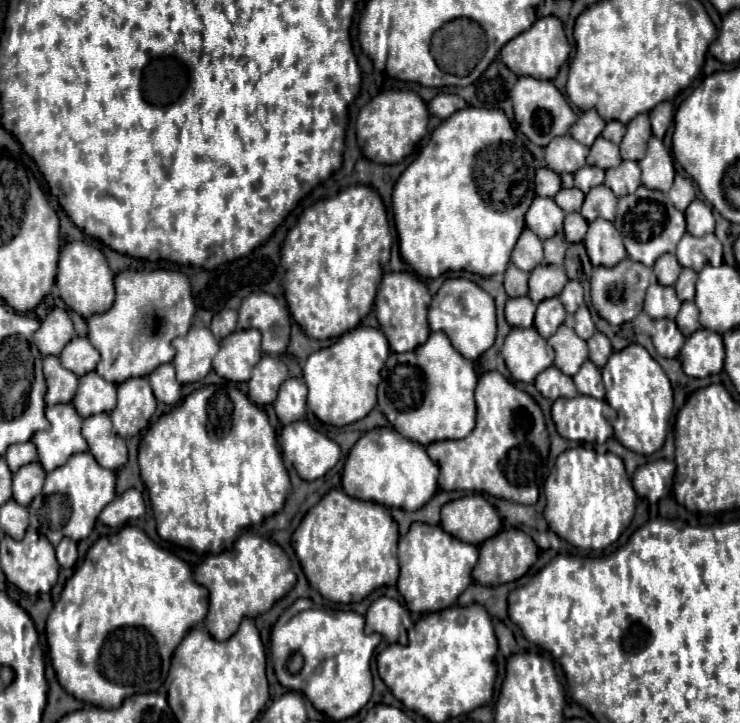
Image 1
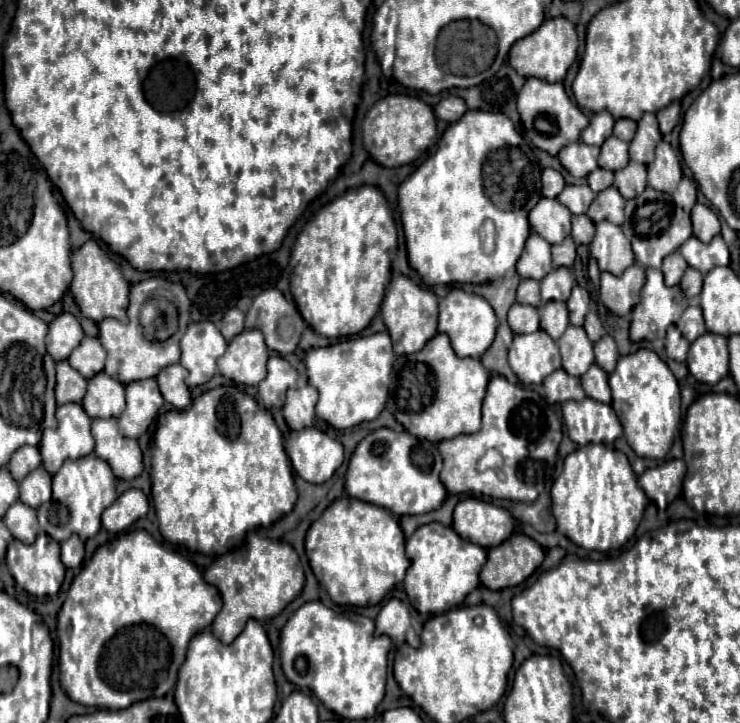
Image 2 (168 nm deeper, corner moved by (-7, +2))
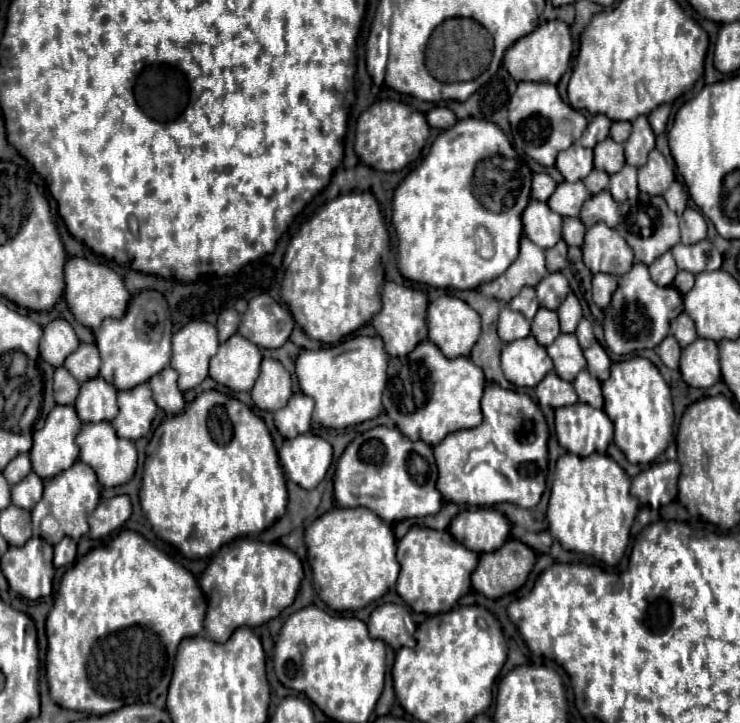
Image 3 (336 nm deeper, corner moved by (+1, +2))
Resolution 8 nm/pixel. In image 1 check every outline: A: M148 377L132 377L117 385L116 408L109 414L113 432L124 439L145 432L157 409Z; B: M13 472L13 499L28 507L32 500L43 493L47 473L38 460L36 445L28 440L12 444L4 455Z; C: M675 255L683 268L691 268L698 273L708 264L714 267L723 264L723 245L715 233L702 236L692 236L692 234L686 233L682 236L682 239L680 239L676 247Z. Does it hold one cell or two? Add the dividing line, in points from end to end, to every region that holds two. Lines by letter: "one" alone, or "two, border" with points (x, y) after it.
A: one
B: two, border (37, 460), (22, 465), (13, 473)
C: one

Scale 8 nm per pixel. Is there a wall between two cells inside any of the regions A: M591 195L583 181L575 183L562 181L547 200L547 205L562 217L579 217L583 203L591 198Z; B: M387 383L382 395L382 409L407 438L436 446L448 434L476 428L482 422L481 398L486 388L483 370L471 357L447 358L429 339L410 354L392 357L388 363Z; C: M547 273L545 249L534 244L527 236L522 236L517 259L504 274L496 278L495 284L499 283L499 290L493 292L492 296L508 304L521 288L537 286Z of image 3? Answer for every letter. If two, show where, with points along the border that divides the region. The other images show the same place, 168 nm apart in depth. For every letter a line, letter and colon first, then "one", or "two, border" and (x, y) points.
A: one
B: one
C: one

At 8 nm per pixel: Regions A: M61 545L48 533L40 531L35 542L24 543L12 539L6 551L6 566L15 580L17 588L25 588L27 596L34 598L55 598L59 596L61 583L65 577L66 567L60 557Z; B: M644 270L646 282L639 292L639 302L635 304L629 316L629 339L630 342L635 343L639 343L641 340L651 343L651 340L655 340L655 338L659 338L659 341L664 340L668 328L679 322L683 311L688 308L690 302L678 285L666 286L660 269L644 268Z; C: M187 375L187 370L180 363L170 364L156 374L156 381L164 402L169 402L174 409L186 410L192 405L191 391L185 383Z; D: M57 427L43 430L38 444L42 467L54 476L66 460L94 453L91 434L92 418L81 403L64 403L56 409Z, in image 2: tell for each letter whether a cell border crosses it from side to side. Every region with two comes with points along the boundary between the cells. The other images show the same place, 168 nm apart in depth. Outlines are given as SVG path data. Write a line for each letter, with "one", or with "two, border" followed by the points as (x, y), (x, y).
A: one
B: one
C: one
D: one

